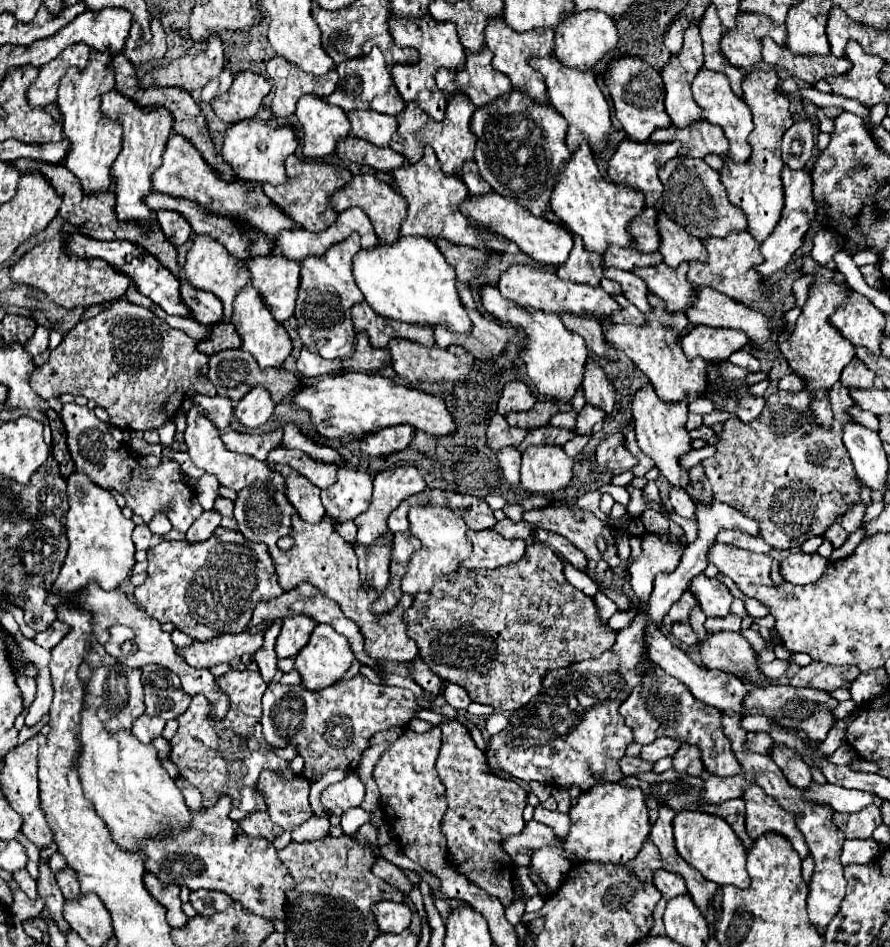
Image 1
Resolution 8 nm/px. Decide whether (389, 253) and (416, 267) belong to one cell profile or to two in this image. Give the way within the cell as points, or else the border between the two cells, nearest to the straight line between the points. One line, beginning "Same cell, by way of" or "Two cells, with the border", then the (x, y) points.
Same cell, by way of (402, 262)

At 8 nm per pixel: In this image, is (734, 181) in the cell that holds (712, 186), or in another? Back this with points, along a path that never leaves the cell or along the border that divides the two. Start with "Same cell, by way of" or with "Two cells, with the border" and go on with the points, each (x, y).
Two cells, with the border (719, 171), (730, 202), (734, 206), (739, 207), (739, 209), (742, 209), (746, 215), (748, 231)

